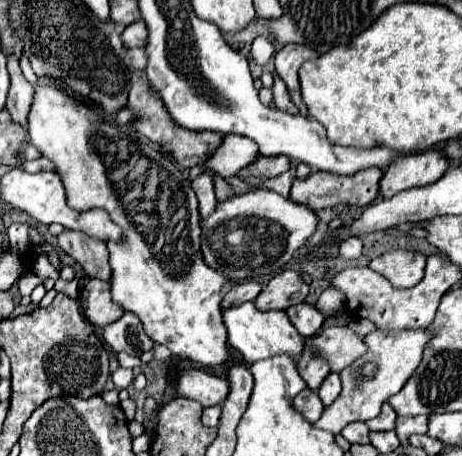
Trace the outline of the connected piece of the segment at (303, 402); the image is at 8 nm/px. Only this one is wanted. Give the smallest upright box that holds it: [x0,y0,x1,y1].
[294,387,324,423]

